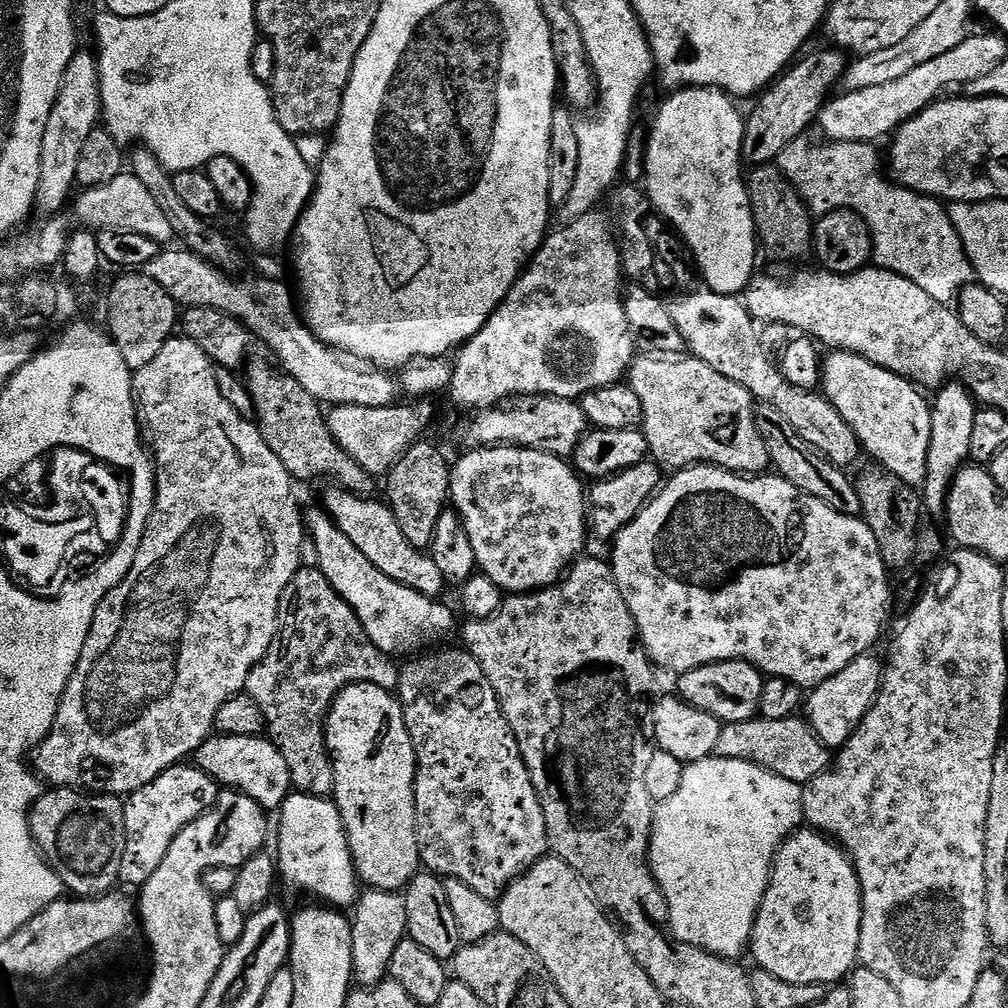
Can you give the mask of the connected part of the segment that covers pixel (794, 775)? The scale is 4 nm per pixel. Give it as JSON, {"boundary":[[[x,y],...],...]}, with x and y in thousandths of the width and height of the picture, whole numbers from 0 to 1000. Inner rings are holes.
{"boundary":[[[751,712],[731,718],[719,718],[712,728],[709,749],[725,754],[739,754],[795,780],[823,761],[823,743],[794,712],[785,714]]]}

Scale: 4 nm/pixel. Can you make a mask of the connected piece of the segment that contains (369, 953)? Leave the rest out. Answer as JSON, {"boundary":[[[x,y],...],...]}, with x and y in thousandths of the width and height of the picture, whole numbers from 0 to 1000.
{"boundary":[[[361,883],[356,886],[348,906],[349,914],[349,966],[357,978],[372,978],[381,975],[386,967],[387,950],[405,924],[403,895],[397,885],[374,885]]]}

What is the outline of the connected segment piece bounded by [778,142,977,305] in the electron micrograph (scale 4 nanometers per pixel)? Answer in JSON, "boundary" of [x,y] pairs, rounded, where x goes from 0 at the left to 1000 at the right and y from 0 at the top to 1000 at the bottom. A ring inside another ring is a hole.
{"boundary":[[[791,141],[774,152],[773,167],[790,184],[790,189],[797,194],[803,210],[816,212],[844,208],[860,220],[861,229],[865,231],[868,265],[895,272],[895,276],[903,276],[903,280],[907,280],[907,284],[915,284],[923,296],[939,303],[947,299],[957,283],[969,277],[968,267],[964,265],[964,257],[960,255],[954,236],[944,222],[941,207],[926,195],[906,190],[905,188],[886,181],[880,174],[877,176],[873,172],[873,159],[864,142],[798,142]]]}

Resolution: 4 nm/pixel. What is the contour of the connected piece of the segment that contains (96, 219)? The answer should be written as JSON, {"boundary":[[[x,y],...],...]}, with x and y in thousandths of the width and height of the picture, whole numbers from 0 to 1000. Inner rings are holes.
{"boundary":[[[130,171],[119,172],[105,185],[84,188],[75,202],[75,212],[82,225],[89,228],[112,226],[115,229],[144,232],[160,242],[172,239],[172,225],[149,188]]]}

